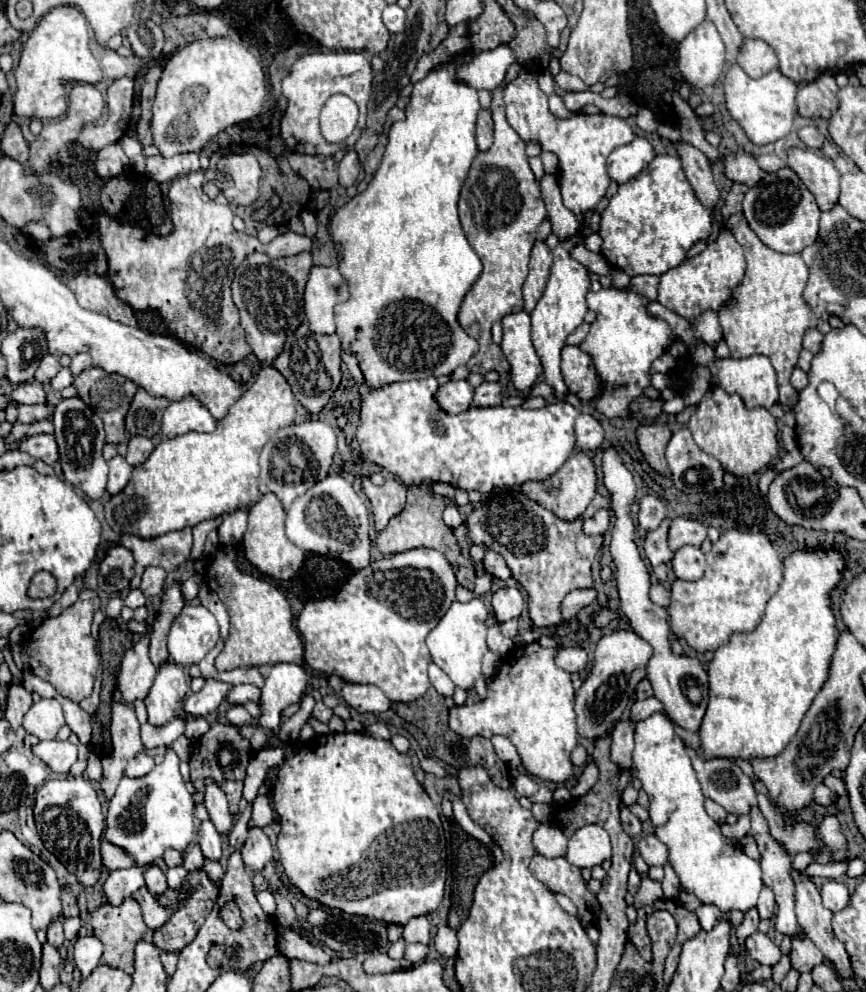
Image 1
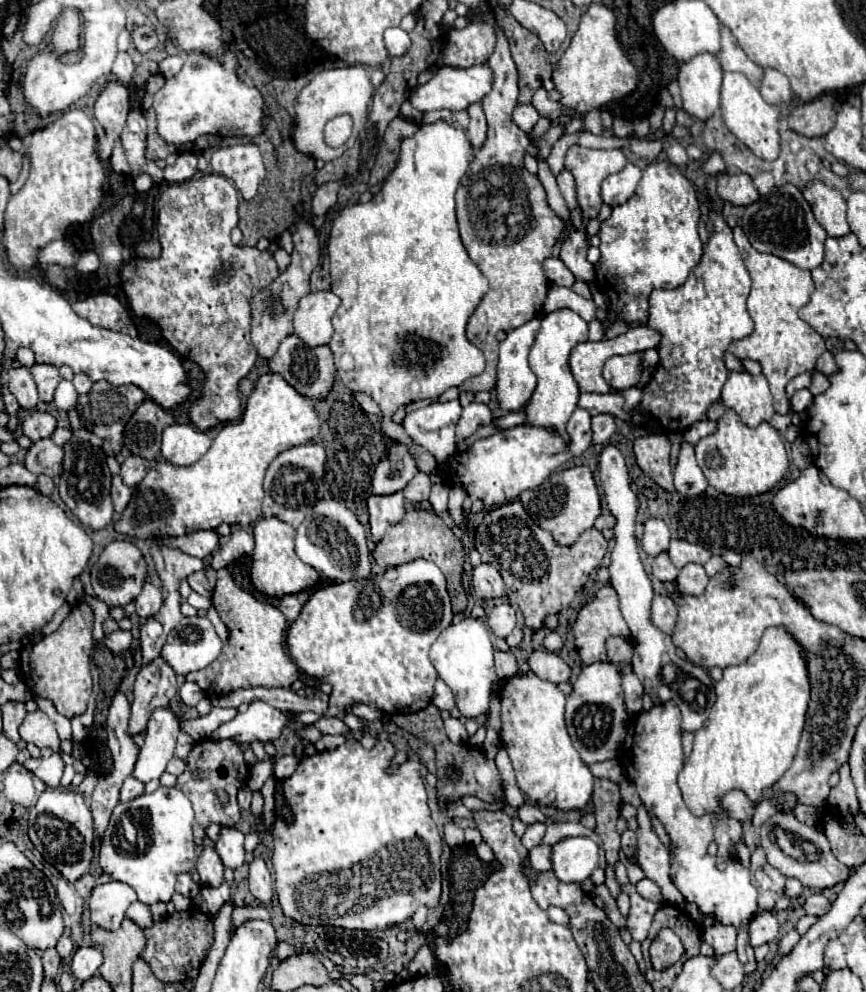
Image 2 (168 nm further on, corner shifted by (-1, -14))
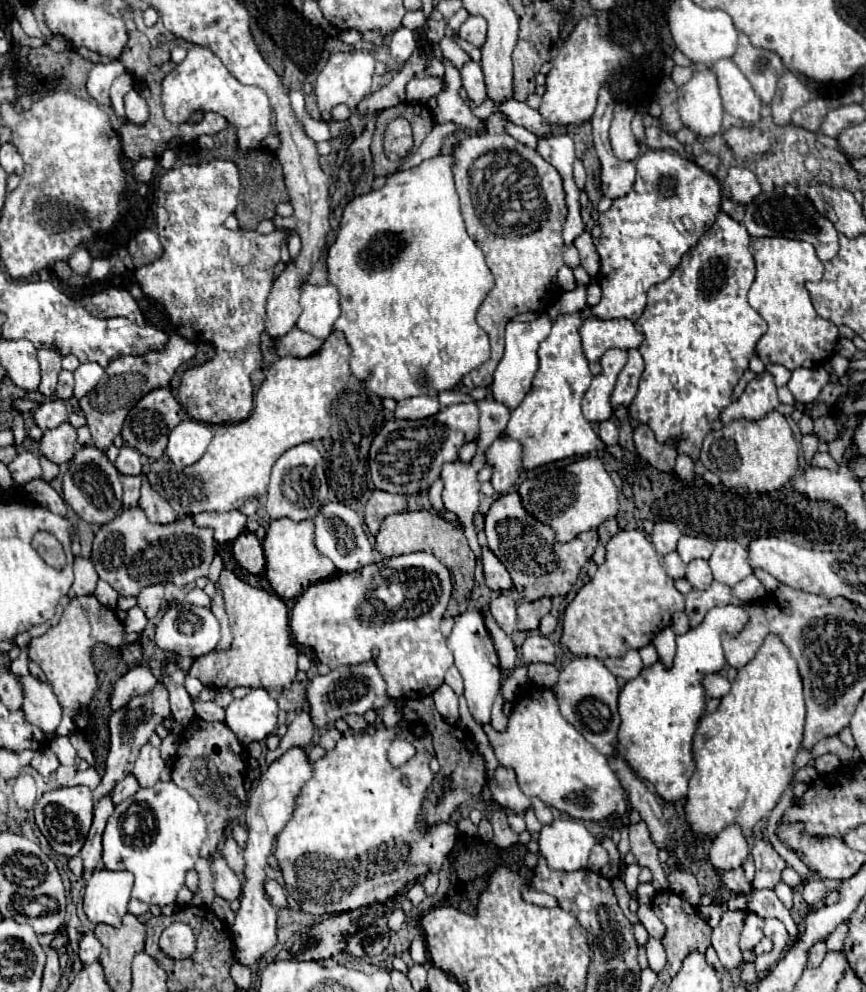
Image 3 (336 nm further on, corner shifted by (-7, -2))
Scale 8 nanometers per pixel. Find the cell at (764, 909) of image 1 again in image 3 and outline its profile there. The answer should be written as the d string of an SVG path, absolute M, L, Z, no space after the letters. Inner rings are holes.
M749 914L747 922L741 930L741 938L739 938L739 948L745 950L753 950L757 946L757 942L763 938L763 918L759 918L757 914Z

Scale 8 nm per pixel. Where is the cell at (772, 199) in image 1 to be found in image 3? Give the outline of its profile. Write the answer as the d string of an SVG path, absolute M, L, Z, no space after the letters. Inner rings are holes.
M795 184L777 186L771 192L761 192L751 204L747 204L743 224L751 236L785 236L785 238L807 240L815 246L821 262L835 258L835 254L839 252L839 242L837 242L839 234L835 226L813 208L813 204L797 190Z

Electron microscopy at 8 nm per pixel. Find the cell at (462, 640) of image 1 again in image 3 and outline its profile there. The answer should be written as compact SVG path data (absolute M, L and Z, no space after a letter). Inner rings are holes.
M467 610L465 614L455 618L455 626L451 636L447 638L447 646L451 648L455 656L455 666L459 668L463 680L465 680L465 700L467 706L479 724L489 724L491 722L491 706L495 702L495 696L501 686L501 670L499 670L499 660L497 652L493 646L493 640L483 624L483 618L477 610Z

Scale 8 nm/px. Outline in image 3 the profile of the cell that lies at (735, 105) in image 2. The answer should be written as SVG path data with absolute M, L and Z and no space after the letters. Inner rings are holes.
M727 58L711 64L709 68L715 70L725 112L729 112L735 118L741 118L743 122L757 122L761 118L763 104L755 96L743 72L735 66L735 62Z

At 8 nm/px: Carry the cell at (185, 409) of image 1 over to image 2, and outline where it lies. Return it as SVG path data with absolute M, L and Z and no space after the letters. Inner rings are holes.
M171 424L163 430L161 454L167 462L189 466L197 462L211 446L211 438L193 424Z

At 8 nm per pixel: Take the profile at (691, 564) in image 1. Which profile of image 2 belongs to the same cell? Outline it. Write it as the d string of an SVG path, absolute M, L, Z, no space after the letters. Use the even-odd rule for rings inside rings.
M697 564L683 566L679 570L679 576L677 576L677 588L681 594L699 596L705 592L707 582L709 582L709 576L705 574L705 568L697 566Z

